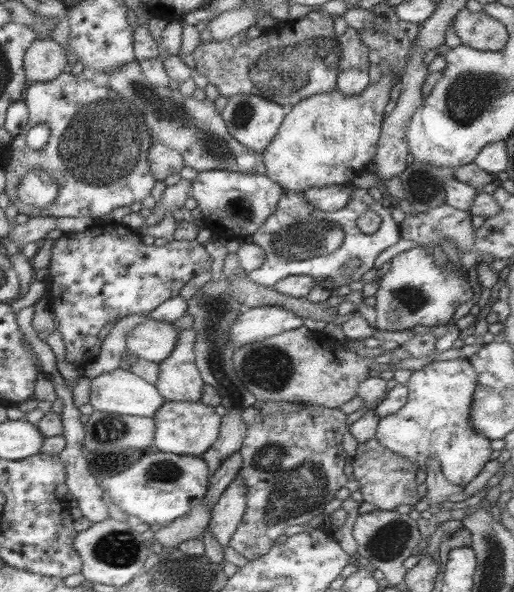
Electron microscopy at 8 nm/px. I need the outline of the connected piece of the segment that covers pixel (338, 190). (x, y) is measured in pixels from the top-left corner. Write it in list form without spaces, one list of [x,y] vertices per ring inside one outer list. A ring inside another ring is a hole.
[[[331,185],[323,188],[310,188],[303,192],[309,205],[319,211],[334,212],[341,209],[352,195],[353,185]]]

